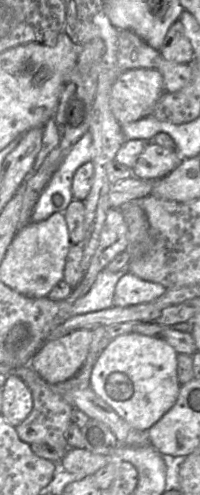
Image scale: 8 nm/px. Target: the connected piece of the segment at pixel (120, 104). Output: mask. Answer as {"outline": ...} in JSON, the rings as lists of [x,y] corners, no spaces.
{"outline":[[[137,68],[123,72],[114,82],[110,93],[110,108],[123,125],[152,115],[154,107],[165,92],[162,74],[156,68]]]}

